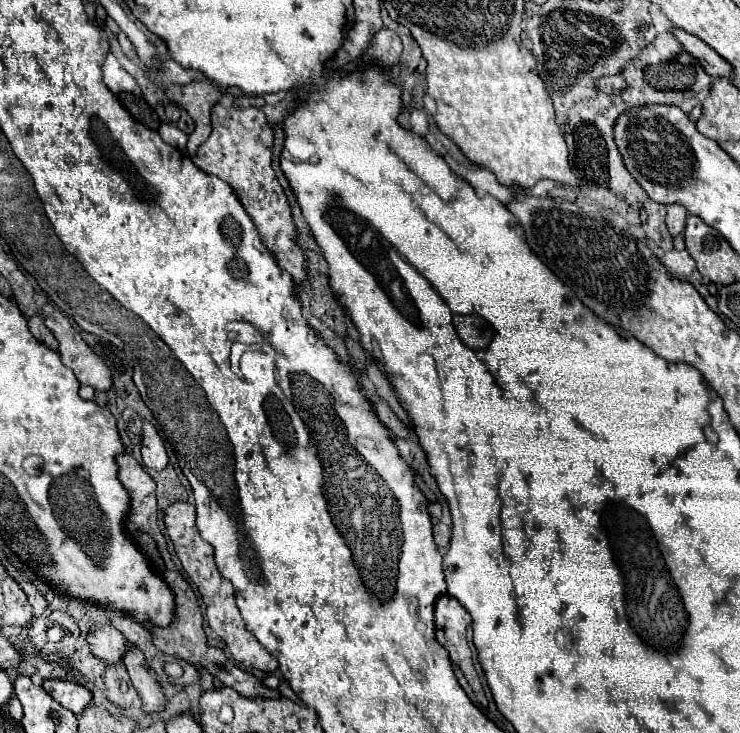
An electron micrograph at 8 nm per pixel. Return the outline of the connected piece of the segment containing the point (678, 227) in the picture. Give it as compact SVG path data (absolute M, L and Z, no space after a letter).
M678 204L668 206L668 214L666 214L666 228L668 228L670 236L678 236L678 234L684 230L686 218L688 218L688 212L686 212L686 208L684 208L684 206L678 206Z

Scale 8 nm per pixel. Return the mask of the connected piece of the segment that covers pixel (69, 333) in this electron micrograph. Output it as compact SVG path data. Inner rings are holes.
M44 306L44 322L54 332L56 340L60 342L60 356L64 366L68 366L80 384L92 386L94 390L108 392L112 388L112 372L104 364L102 358L98 358L92 348L86 344L86 340L76 332L70 324L70 320L54 306Z

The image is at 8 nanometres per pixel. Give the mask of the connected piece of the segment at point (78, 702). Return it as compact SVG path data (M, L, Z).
M46 680L42 684L42 688L64 708L72 710L74 714L80 714L82 708L92 700L92 694L72 682L64 682L64 680Z

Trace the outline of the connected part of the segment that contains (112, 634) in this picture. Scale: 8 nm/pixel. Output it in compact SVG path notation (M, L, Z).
M100 626L88 634L90 652L108 664L120 664L124 650L128 650L128 640L114 626Z

